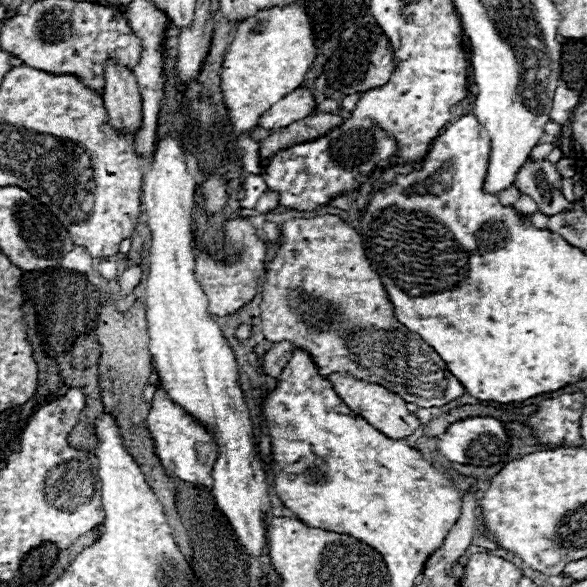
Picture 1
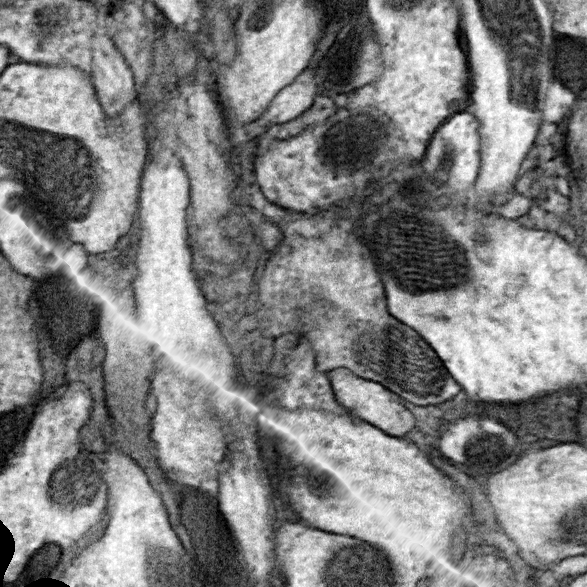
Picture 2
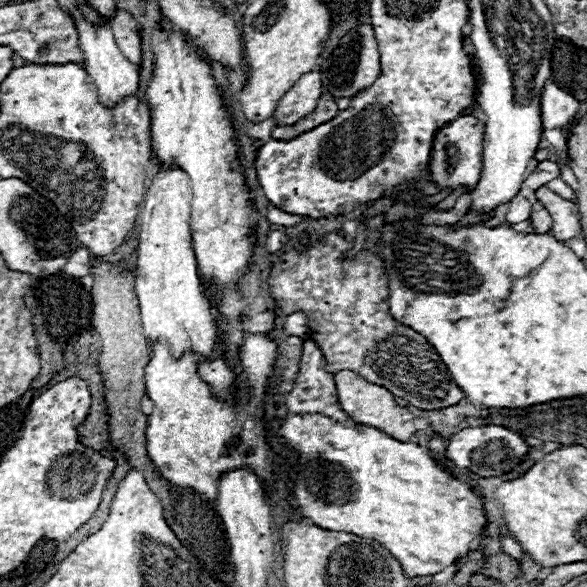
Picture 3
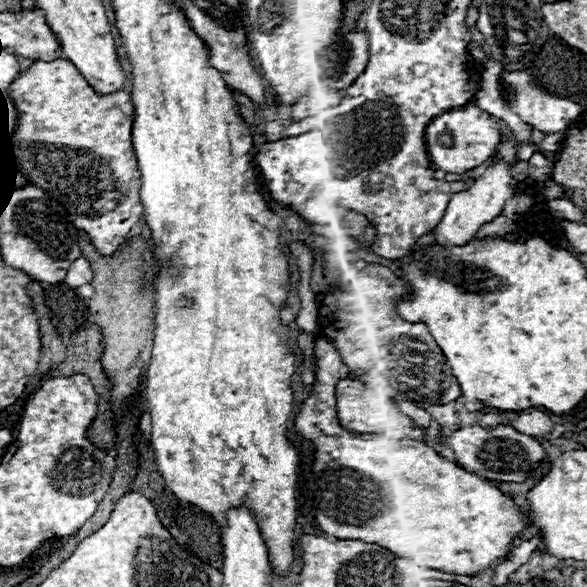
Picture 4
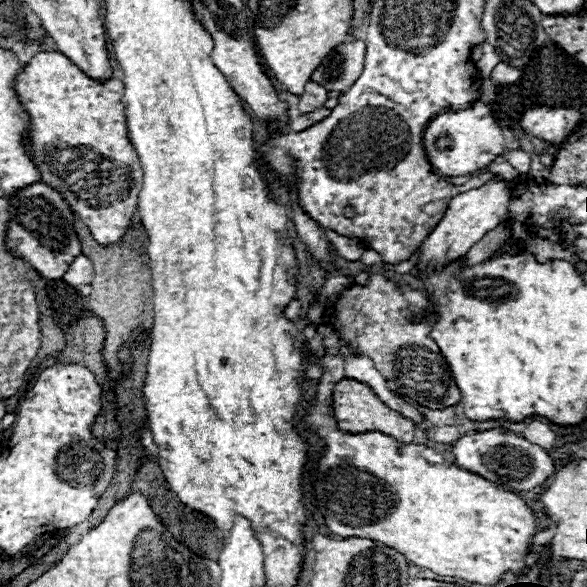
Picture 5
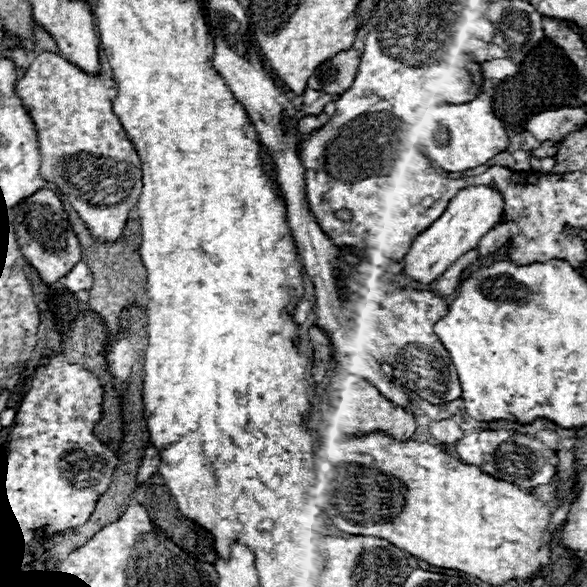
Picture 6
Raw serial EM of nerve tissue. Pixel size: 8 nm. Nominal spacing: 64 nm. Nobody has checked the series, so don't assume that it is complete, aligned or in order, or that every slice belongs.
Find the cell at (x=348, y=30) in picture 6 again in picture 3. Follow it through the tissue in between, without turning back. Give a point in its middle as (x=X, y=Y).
(x=284, y=33)

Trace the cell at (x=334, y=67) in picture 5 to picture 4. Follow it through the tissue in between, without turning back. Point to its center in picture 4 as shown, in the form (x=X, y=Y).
(x=344, y=62)

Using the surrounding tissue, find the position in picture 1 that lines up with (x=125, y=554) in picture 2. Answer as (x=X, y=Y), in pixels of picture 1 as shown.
(x=121, y=551)

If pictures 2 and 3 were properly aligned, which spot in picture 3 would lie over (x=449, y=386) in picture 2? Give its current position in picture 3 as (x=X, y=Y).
(x=453, y=389)

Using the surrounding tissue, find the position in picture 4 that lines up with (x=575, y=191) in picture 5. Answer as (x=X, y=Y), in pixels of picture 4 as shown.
(x=574, y=187)

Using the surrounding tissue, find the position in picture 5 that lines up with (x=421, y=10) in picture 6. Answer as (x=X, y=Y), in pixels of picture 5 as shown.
(x=422, y=5)

